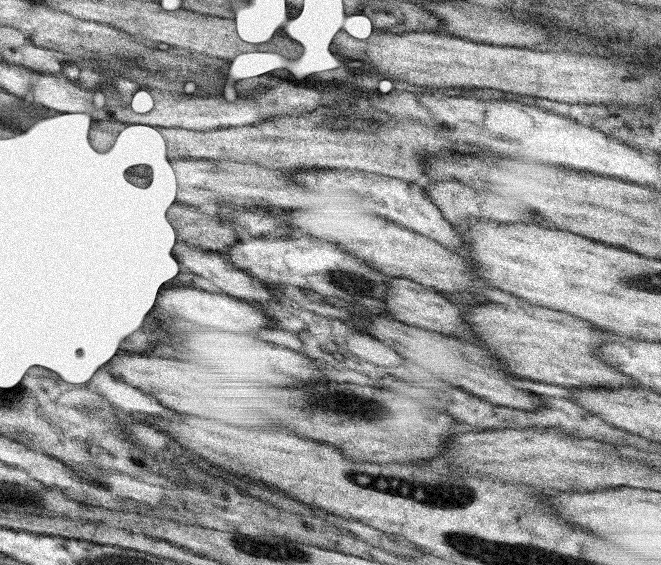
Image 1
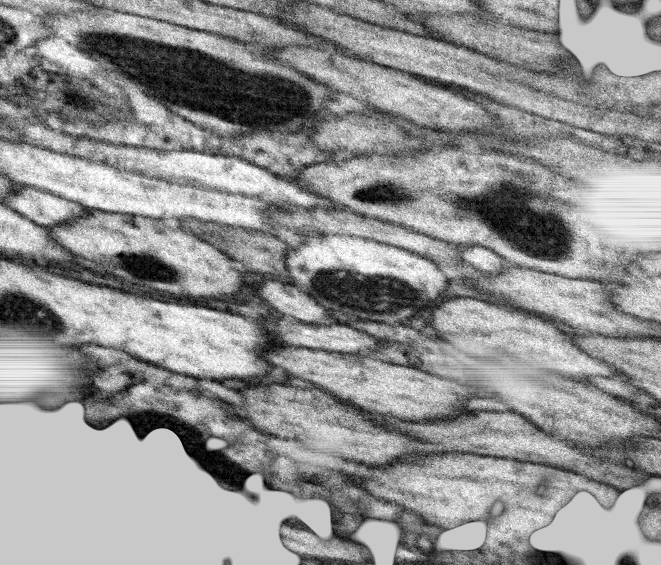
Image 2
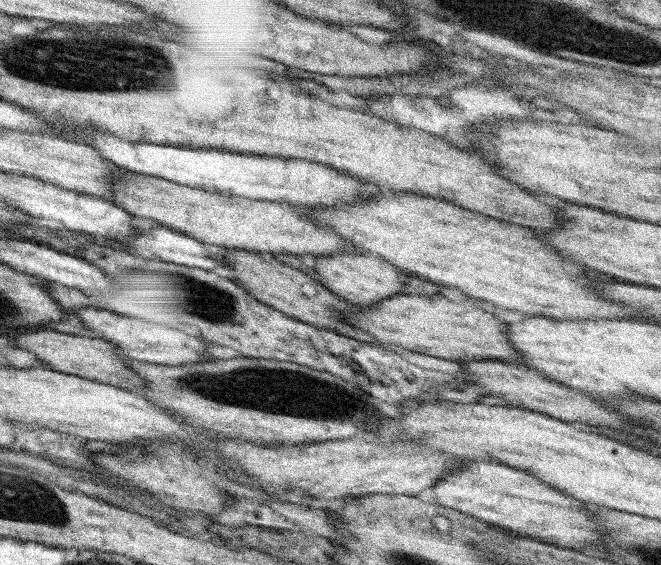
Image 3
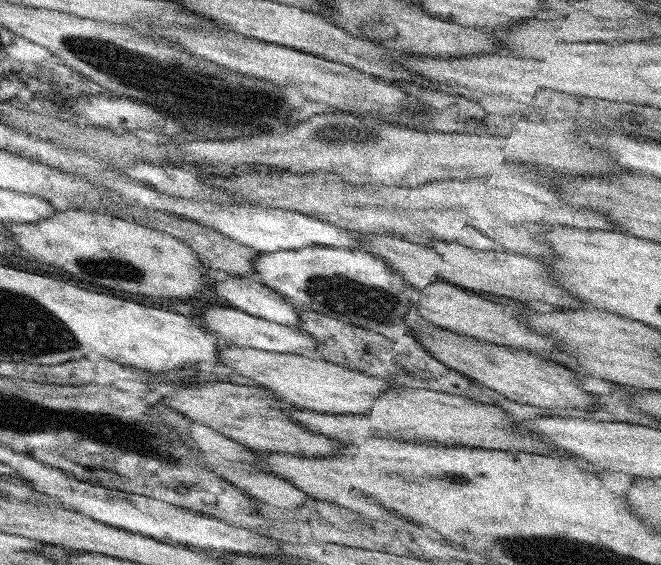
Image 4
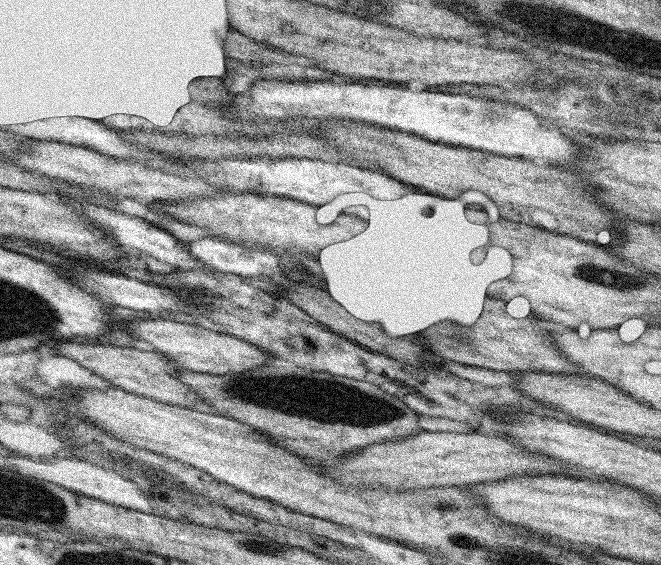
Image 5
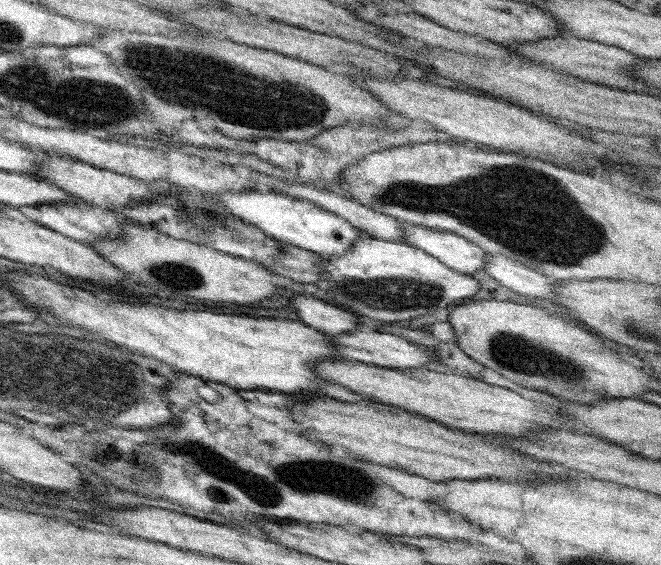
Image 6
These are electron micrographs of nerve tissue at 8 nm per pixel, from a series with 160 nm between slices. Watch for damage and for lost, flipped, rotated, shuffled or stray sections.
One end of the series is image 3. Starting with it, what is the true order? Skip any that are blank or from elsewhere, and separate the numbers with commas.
3, 5, 1, 4, 2, 6

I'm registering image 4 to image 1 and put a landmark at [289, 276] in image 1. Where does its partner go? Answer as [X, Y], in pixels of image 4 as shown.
[284, 286]

